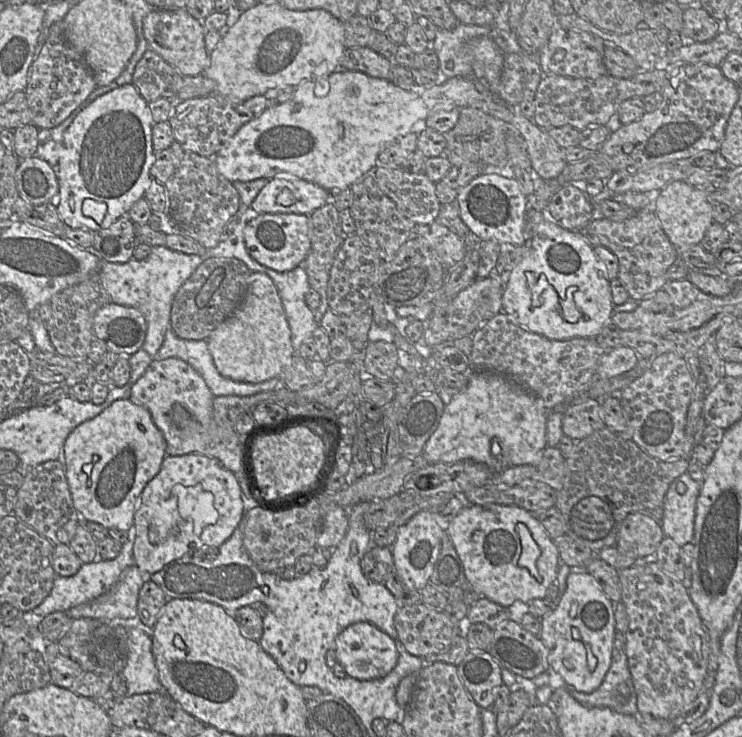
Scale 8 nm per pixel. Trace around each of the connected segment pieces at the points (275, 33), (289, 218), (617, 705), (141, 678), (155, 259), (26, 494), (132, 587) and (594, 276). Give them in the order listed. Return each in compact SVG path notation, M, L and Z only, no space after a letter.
M259 3L256 6L244 11L241 14L241 16L239 17L238 21L232 27L230 27L226 32L224 32L222 34L222 38L221 38L220 42L218 43L217 47L212 52L210 52L210 58L211 58L210 66L204 71L204 73L202 75L204 75L205 77L213 80L216 83L216 91L215 91L214 94L216 94L218 96L222 96L226 99L229 99L230 101L244 101L244 100L246 100L248 98L251 98L253 96L256 96L256 95L264 95L270 89L281 88L281 87L296 87L302 80L315 81L315 83L316 83L315 90L314 90L315 95L317 97L324 97L329 93L328 77L330 76L330 74L333 73L334 71L337 71L337 70L345 70L345 69L339 69L340 68L340 60L343 57L343 54L344 54L345 50L346 50L346 47L345 47L344 23L342 21L338 20L337 18L335 18L328 11L326 11L324 9L291 10L291 9L288 9L288 8L284 7L283 5L281 5L279 3L273 3L273 4Z
M259 214L245 227L244 242L249 255L277 272L298 267L311 250L310 217L304 214Z
M612 650L610 668L601 685L591 693L566 687L569 694L588 708L606 707L625 715L639 715L636 693L625 652Z
M124 629L126 663L121 676L127 683L127 696L163 690L152 654L152 629Z
M158 246L152 247L150 255L144 260L132 258L124 264L112 263L114 271L109 271L109 275L104 275L103 287L109 294L110 303L132 307L143 314L147 322L147 333L142 349L151 357L155 357L159 351L166 330L171 325L171 308L176 293L203 262L203 257L199 255L187 255L173 251L165 246Z
M46 461L24 474L24 481L17 489L13 514L26 525L48 538L54 545L68 545L80 524L81 517L74 507L65 475L65 465L62 461Z
M136 565L127 566L107 592L65 612L71 619L92 618L97 621L110 621L114 618L139 618L138 594L143 583L149 580L149 576L142 573Z
M539 211L543 216L543 220L538 222L533 227L532 242L529 253L518 262L510 271L506 285L503 288L503 312L522 329L539 334L543 337L552 340L567 340L571 338L594 338L597 336L607 321L613 314L614 303L610 290L610 280L607 274L607 269L602 260L600 260L594 252L594 247L578 232L571 231L549 221L546 211Z

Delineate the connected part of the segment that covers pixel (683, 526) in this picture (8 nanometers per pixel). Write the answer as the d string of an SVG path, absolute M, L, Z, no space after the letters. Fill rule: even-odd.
M686 472L671 483L665 495L660 524L664 536L673 539L681 547L693 540L696 502L700 490L701 484ZM680 481L687 487L684 494L676 491Z

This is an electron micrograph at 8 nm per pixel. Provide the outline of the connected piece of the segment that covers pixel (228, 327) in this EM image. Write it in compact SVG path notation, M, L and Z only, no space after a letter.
M250 274L243 302L210 334L207 342L217 370L228 379L256 384L282 375L295 351L280 295L267 274Z

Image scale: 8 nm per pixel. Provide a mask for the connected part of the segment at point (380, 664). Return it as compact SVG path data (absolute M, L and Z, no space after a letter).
M356 622L347 626L335 638L333 649L347 676L357 680L382 678L395 667L398 660L394 640L369 622Z

